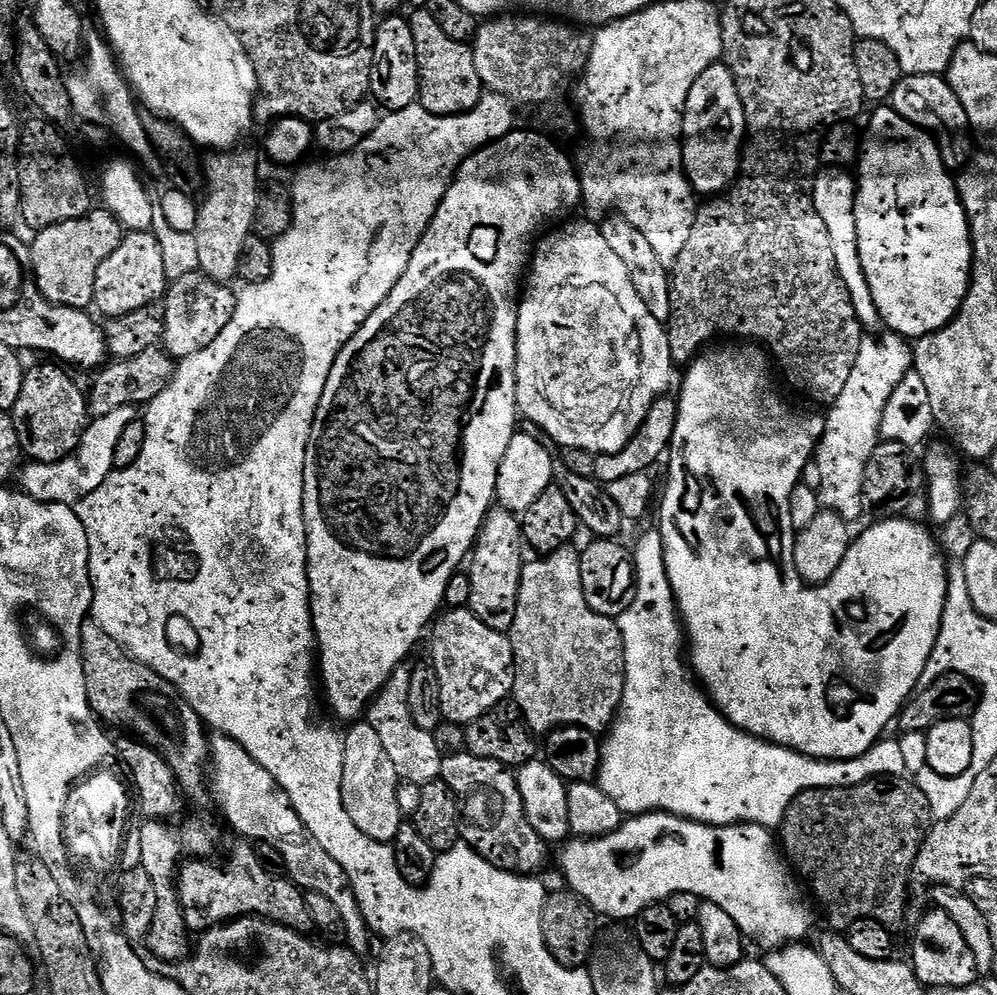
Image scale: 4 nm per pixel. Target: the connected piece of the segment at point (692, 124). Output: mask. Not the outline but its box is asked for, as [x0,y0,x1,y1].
[684,62,746,198]

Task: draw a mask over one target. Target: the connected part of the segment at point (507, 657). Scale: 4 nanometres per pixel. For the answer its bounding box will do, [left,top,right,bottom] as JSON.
[430,607,516,726]

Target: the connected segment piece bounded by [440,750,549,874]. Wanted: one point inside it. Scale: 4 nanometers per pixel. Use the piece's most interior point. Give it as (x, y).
(495, 825)

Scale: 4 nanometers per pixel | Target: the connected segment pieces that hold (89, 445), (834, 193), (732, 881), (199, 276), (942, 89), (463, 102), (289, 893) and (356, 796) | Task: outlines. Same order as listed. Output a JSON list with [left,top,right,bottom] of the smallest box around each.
[[22,408,138,506],[812,171,881,325],[560,812,812,950],[163,271,237,362],[890,76,973,170],[410,10,482,116],[176,843,312,934],[342,722,402,844]]

